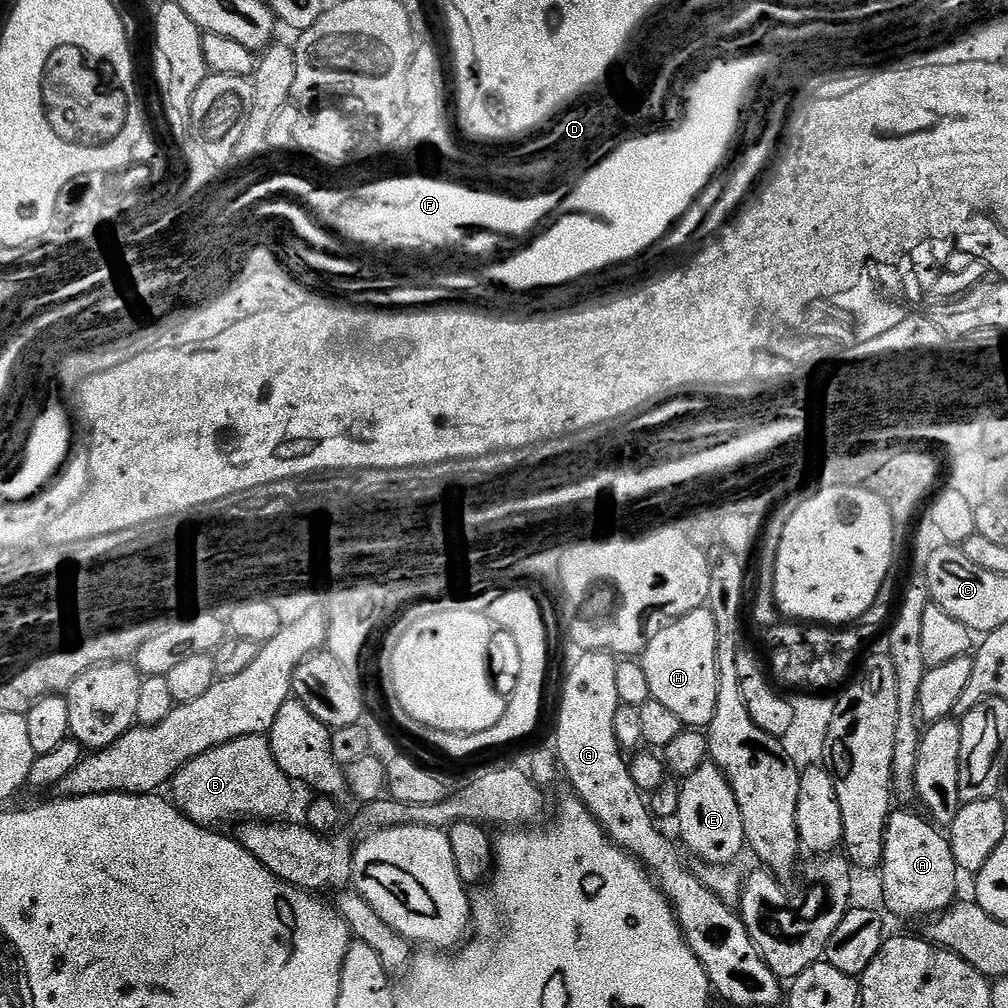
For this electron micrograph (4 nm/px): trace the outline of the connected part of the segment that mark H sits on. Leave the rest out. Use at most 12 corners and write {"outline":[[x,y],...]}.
{"outline":[[705,606],[639,657],[650,697],[689,729],[718,703],[720,628]]}

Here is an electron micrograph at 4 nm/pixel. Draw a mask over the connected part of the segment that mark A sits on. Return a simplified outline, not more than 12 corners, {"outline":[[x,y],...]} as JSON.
{"outline":[[917,812],[888,817],[878,875],[894,915],[957,899],[947,835]]}

